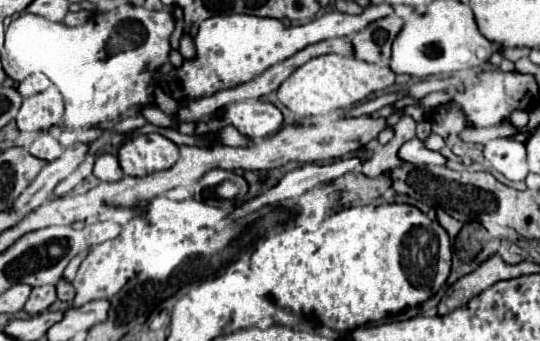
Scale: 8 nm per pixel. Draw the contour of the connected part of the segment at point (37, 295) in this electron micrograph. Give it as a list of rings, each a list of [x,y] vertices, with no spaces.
[[[35,287],[23,307],[25,313],[29,315],[37,315],[37,313],[43,313],[45,309],[49,309],[53,303],[55,303],[55,287]]]

